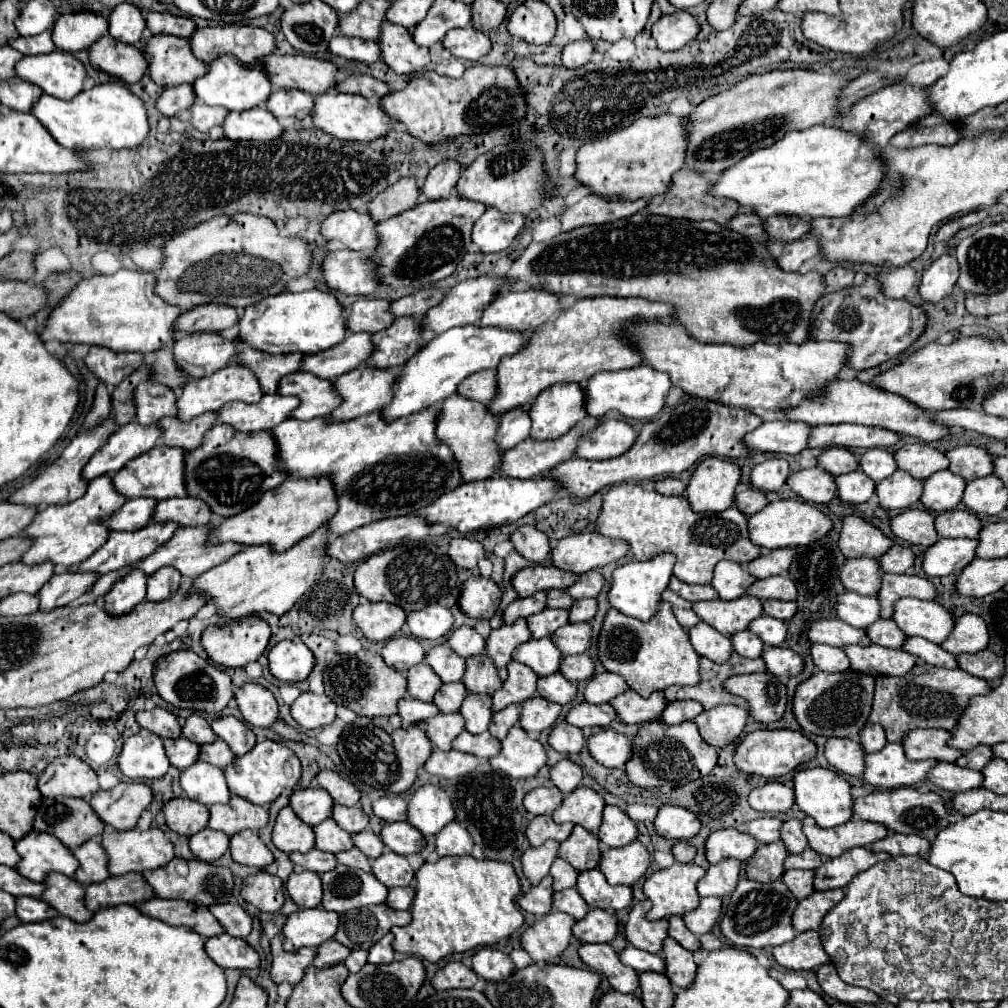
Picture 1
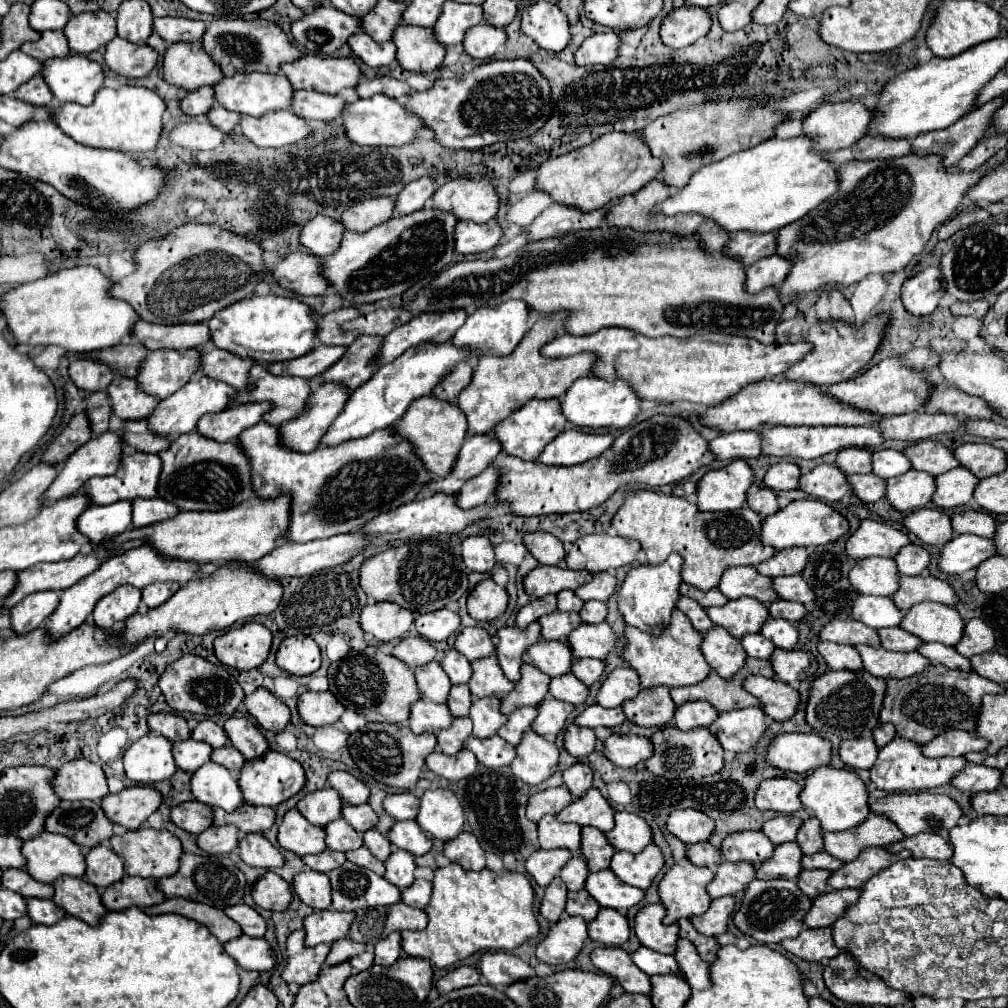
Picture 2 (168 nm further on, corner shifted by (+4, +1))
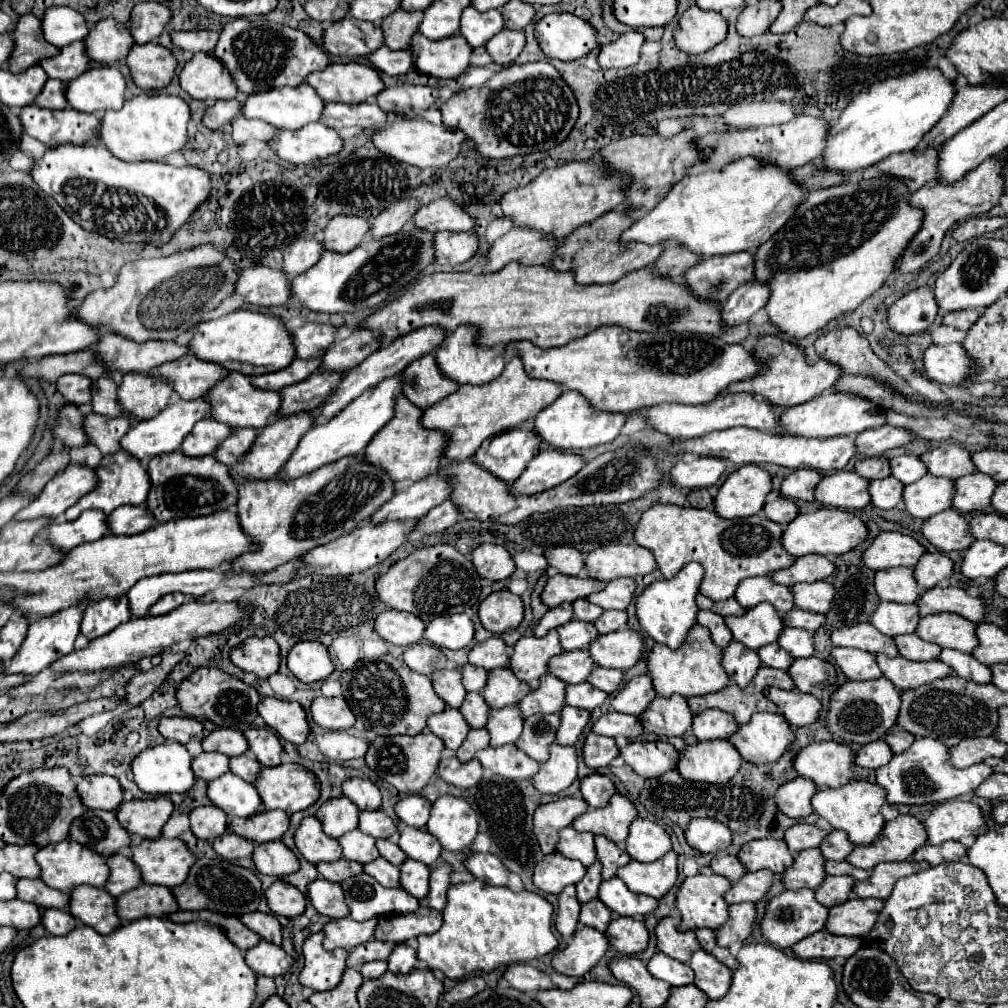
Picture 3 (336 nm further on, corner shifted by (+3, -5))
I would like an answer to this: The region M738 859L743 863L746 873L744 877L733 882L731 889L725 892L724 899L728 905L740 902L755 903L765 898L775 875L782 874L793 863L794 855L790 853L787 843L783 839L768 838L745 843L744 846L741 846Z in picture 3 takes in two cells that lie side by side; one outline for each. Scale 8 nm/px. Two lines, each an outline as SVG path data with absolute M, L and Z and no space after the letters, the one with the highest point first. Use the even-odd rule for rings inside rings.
M768 838L745 843L741 846L738 859L746 872L767 869L779 875L793 863L794 855L783 839Z
M771 870L746 872L744 877L733 882L731 889L725 892L725 902L728 902L728 905L740 902L758 902L766 897L774 879L775 875Z

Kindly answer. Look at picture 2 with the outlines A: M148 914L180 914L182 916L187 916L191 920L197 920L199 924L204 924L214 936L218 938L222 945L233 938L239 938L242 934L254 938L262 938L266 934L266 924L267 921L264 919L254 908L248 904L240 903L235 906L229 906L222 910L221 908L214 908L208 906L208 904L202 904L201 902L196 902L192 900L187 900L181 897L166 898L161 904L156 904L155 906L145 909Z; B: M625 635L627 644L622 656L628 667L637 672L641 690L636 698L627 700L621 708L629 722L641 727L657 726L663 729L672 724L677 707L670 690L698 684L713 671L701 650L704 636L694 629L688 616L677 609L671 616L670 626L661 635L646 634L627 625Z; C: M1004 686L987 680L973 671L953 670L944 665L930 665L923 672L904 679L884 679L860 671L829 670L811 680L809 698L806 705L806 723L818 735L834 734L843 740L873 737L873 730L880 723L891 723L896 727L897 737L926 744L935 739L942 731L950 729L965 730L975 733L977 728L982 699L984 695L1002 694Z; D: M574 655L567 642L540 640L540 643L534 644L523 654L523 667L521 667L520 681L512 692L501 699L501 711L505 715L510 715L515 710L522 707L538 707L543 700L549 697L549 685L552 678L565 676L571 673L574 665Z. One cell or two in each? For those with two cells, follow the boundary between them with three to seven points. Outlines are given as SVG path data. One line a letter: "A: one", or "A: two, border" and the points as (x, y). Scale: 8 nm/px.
A: two, border (223, 912), (233, 919), (243, 932)
B: two, border (671, 688), (665, 685), (658, 685), (641, 689)
C: two, border (887, 679), (879, 714), (881, 722)
D: two, border (523, 663), (535, 665), (552, 677)

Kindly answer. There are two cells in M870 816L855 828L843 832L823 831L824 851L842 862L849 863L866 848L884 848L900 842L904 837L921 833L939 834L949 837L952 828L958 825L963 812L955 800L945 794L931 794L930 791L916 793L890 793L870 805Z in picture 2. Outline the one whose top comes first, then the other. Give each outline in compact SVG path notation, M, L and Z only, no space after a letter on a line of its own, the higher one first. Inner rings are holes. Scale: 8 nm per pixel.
M930 791L916 793L890 793L885 798L878 799L870 805L871 813L887 816L896 824L905 837L920 835L921 833L939 834L949 837L952 828L958 825L963 812L955 800L945 794L931 794Z
M870 813L867 820L843 832L823 831L824 851L842 862L849 863L866 848L884 848L900 842L905 835L887 816Z

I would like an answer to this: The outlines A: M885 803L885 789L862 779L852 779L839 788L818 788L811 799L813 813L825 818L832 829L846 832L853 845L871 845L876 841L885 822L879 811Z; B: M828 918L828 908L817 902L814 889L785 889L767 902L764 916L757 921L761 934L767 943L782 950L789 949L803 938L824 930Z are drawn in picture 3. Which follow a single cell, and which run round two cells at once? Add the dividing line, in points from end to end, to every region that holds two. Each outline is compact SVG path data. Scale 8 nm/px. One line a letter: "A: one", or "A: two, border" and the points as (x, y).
A: one
B: one

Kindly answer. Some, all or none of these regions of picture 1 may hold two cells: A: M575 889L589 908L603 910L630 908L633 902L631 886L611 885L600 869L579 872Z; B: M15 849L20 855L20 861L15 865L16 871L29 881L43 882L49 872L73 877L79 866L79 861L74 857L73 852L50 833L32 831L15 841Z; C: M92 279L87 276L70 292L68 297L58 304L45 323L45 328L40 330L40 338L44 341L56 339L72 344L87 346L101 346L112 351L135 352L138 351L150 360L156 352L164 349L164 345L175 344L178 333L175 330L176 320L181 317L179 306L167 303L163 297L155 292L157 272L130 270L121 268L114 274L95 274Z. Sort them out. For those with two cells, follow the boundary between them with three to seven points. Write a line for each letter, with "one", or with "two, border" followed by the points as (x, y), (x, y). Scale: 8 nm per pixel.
A: one
B: one
C: one

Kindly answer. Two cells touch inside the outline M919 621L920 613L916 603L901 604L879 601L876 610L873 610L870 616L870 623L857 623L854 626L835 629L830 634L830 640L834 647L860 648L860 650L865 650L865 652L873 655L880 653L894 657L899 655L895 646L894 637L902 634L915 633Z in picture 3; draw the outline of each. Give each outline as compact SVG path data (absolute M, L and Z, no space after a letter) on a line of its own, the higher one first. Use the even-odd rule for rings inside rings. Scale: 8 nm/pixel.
M879 601L870 616L870 625L890 637L915 633L920 621L916 603Z
M857 623L835 629L830 634L830 640L834 647L860 648L873 655L880 653L889 657L899 655L894 637L879 632L870 623Z

